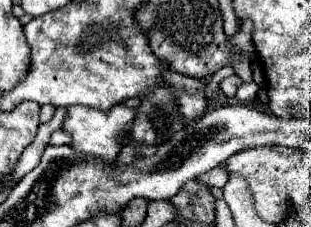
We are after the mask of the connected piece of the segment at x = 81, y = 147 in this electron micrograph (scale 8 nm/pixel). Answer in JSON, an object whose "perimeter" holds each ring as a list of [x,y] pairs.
{"perimeter":[[[70,106],[66,122],[64,122],[64,130],[72,134],[72,144],[70,144],[72,148],[78,148],[78,152],[88,152],[92,156],[104,158],[106,162],[112,162],[116,160],[120,152],[120,138],[128,134],[134,118],[136,118],[136,110],[126,108],[126,106],[116,106],[108,112],[98,112],[94,108],[82,108],[82,106]]]}

